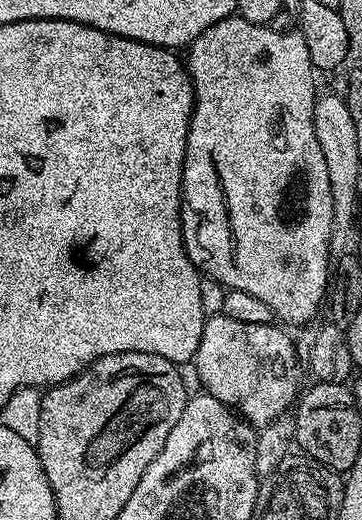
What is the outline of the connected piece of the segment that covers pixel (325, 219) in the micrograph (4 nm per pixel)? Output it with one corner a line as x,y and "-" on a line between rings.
232,16
213,24
205,32
201,32
201,36
195,38
186,54
185,65
188,74
191,76
191,84
195,88
195,106
191,109
191,123
187,133
187,150
195,150
195,154
197,154
199,146
207,146
207,150
215,150
215,158
217,158
219,166
215,164
213,170
217,174
219,192
227,200
227,202
221,202
221,204
223,204
223,214
225,214
225,224
227,224
227,234
229,234
227,242
221,242
221,244
227,246
227,250
225,252
221,252
221,250
213,252
211,250
211,236
196,236
197,224
191,222
191,214
184,209
181,217
183,219
183,243
187,246
187,255
192,258
193,246
195,246
195,254
197,254
197,244
199,244
203,250
209,252
209,254
203,254
205,264
202,269
206,273
211,273
223,285
223,288
249,292
249,296
257,296
257,300
265,303
280,323
288,322
288,324
283,323
288,327
302,327
304,324
310,323
307,321
318,312
319,305
322,302
324,305
325,299
328,297
329,267
333,262
331,249
329,248
331,225
333,224
333,192
329,192
329,172
325,169
325,155
321,153
321,145
317,142
317,135
314,131
314,106
317,99
315,77
317,77
317,71
309,60
309,48
305,48
305,40
295,30
282,34
281,32
273,32
270,25
249,24
249,20

